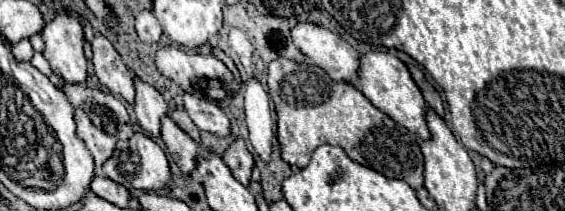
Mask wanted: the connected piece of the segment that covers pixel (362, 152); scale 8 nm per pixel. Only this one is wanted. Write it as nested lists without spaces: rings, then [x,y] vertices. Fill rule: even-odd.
[[[274,59],[268,65],[268,93],[278,115],[282,159],[288,165],[304,169],[310,163],[312,151],[328,143],[342,147],[352,161],[384,177],[406,181],[416,191],[424,185],[424,159],[418,137],[376,109],[356,87],[330,79],[316,65]]]

